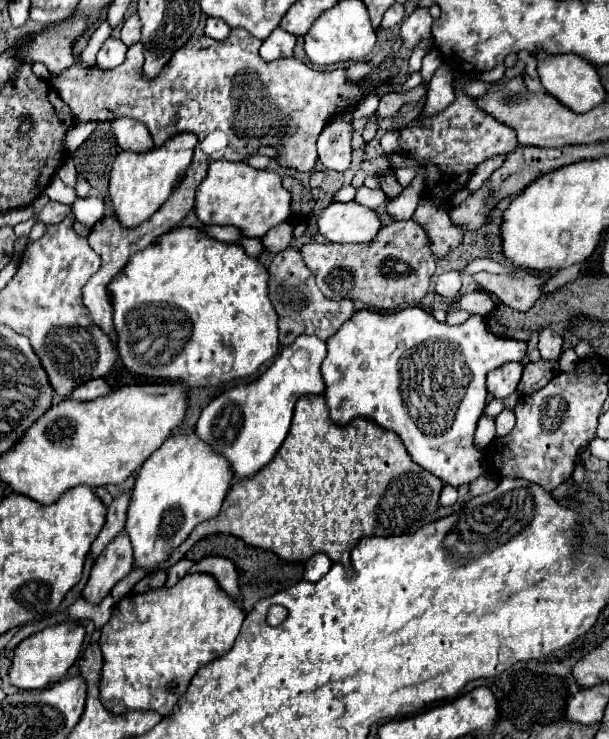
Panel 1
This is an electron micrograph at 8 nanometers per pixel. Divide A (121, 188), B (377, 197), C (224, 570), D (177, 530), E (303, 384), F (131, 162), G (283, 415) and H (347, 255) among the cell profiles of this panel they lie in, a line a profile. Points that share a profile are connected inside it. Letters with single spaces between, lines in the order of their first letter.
A F
B
C
D
E G
H

